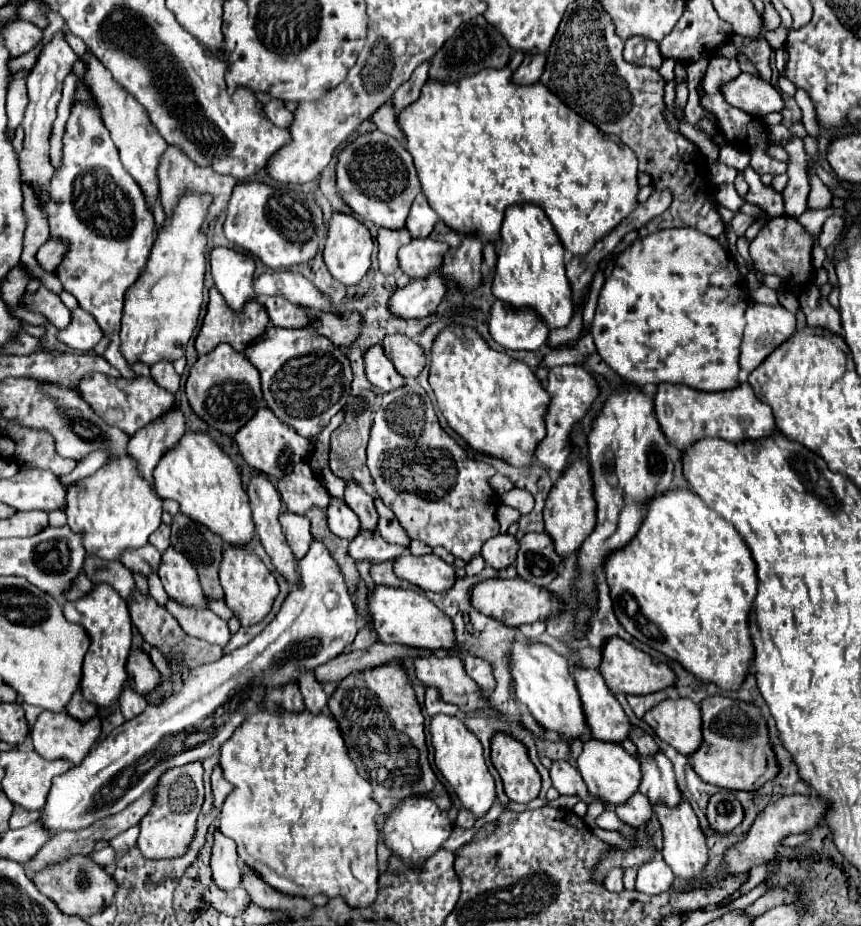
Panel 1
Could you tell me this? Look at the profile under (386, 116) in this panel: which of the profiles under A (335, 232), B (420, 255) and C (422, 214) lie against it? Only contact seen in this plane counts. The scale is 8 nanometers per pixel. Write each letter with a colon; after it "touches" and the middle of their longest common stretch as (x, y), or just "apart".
A: apart
B: apart
C: apart

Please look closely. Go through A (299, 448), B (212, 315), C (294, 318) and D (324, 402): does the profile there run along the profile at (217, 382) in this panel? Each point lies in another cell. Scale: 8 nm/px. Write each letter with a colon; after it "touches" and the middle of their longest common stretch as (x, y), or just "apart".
A: touches (249, 419)
B: touches (222, 342)
C: apart
D: touches (259, 376)

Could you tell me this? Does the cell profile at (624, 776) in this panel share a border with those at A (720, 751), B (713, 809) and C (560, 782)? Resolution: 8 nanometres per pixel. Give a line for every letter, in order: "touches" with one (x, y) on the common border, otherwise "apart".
A: apart
B: apart
C: touches (586, 786)

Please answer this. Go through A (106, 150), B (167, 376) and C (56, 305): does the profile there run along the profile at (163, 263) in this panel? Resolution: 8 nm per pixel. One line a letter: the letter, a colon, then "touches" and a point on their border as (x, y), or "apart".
A: touches (123, 303)
B: touches (161, 361)
C: apart

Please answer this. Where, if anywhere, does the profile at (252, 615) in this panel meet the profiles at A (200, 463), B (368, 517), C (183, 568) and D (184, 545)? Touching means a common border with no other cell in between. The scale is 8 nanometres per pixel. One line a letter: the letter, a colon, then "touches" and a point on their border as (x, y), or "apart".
A: touches (236, 546)
B: apart
C: apart
D: touches (218, 574)

